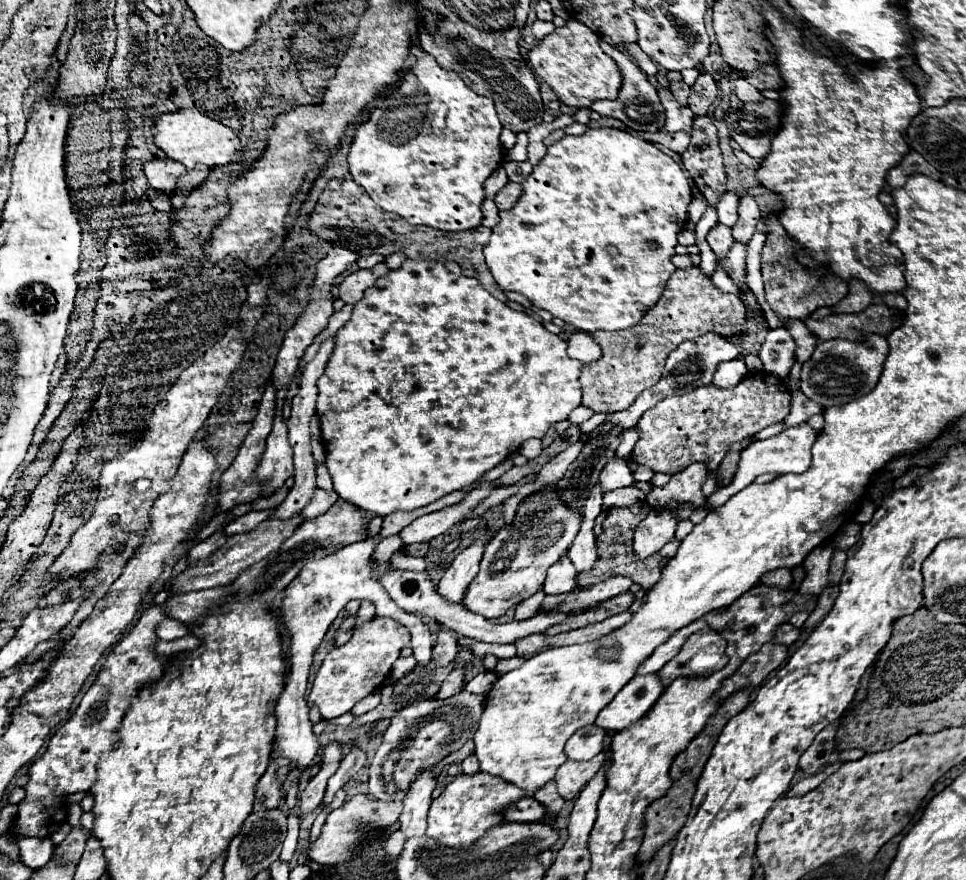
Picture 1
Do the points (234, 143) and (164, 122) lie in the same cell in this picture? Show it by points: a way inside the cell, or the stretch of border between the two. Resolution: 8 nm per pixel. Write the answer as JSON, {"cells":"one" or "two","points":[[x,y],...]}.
{"cells":"one","points":[[233,144],[172,130]]}

